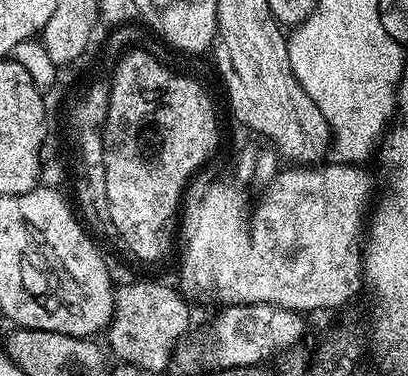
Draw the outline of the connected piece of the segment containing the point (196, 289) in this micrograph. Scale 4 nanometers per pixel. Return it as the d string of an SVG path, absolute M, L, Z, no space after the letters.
M334 163L322 167L289 167L281 172L265 189L258 205L257 215L251 216L246 195L240 186L229 183L213 183L187 209L181 231L185 234L185 248L181 251L181 283L179 287L186 296L213 294L218 304L232 305L234 303L266 303L282 307L288 311L306 313L305 311L329 311L332 307L341 307L360 287L363 287L363 232L367 227L369 203L375 183L366 168L356 164Z

